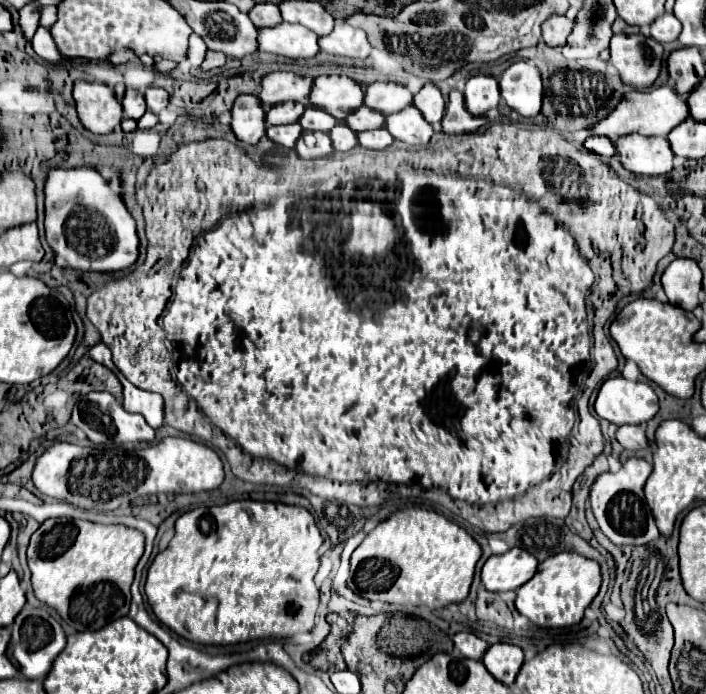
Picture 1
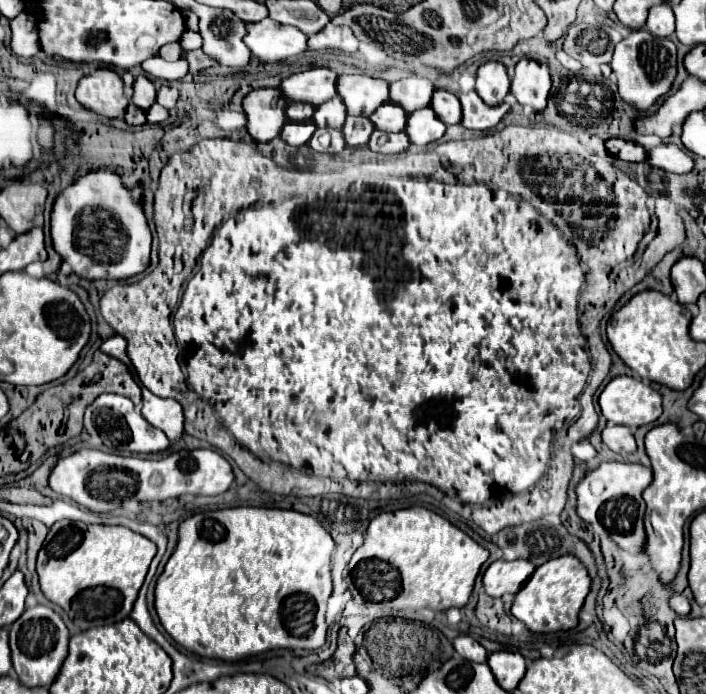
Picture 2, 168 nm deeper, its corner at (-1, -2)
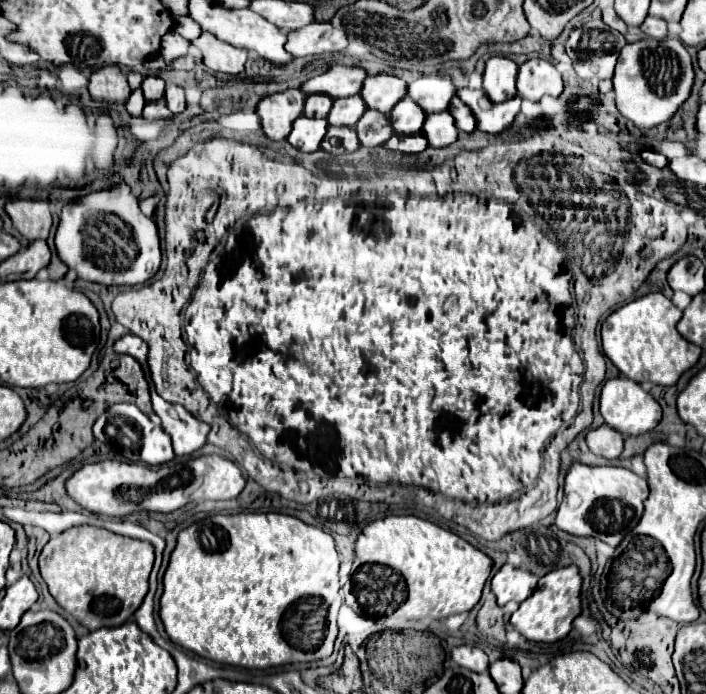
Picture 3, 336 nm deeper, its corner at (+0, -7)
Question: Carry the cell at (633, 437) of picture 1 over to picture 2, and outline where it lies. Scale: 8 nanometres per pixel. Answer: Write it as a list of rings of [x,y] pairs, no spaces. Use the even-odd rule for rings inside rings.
[[[607,425],[603,429],[603,441],[609,445],[611,451],[615,451],[619,455],[627,455],[637,449],[633,431],[623,425]]]

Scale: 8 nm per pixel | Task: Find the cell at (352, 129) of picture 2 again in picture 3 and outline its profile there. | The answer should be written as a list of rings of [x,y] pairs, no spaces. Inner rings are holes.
[[[366,110],[356,124],[356,130],[362,146],[380,146],[394,134],[390,114],[380,114],[378,110]]]

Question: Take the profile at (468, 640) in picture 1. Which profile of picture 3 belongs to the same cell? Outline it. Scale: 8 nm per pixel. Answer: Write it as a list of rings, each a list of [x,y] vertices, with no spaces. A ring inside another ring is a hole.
[[[456,646],[452,648],[450,654],[452,654],[452,660],[462,668],[468,668],[472,672],[488,670],[488,656],[476,646]]]

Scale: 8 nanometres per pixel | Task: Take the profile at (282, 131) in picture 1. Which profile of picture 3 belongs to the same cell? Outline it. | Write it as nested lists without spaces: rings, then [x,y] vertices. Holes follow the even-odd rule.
[[[300,116],[294,122],[294,128],[288,136],[288,142],[302,152],[316,152],[316,150],[320,150],[320,142],[326,136],[326,128],[328,128],[326,120]]]

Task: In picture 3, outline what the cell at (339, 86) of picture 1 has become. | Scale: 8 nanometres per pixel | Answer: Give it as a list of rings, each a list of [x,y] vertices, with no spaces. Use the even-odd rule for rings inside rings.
[[[390,74],[368,76],[362,86],[362,98],[372,110],[390,112],[396,102],[400,102],[408,94],[408,84],[402,78]]]

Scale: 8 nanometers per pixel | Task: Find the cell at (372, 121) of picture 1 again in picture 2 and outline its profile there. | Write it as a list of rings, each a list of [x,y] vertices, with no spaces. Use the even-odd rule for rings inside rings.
[[[385,103],[369,119],[373,121],[375,129],[379,129],[379,131],[403,131],[407,113],[399,105]]]

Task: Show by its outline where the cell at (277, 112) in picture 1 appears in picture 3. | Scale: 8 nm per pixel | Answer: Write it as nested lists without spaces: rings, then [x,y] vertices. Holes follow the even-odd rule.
[[[310,94],[306,98],[306,108],[304,108],[304,116],[308,118],[326,118],[328,110],[332,108],[332,98],[328,98],[326,94]]]

